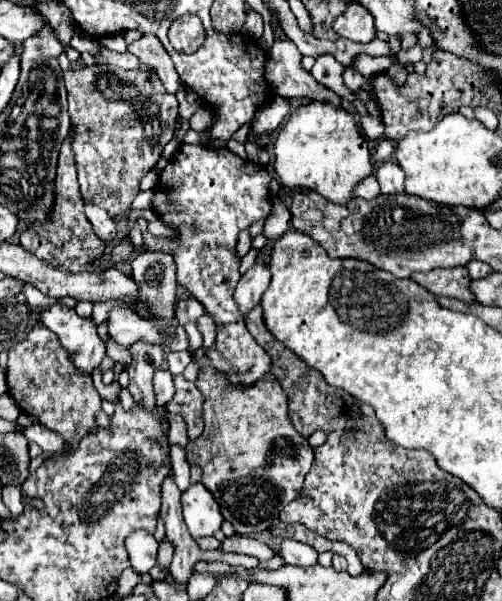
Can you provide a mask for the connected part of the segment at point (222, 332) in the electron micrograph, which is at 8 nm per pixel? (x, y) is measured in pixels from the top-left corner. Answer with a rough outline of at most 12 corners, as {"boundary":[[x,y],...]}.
{"boundary":[[181,143],[153,187],[179,285],[213,317],[205,357],[233,387],[271,371],[233,299],[237,235],[271,173]]}

